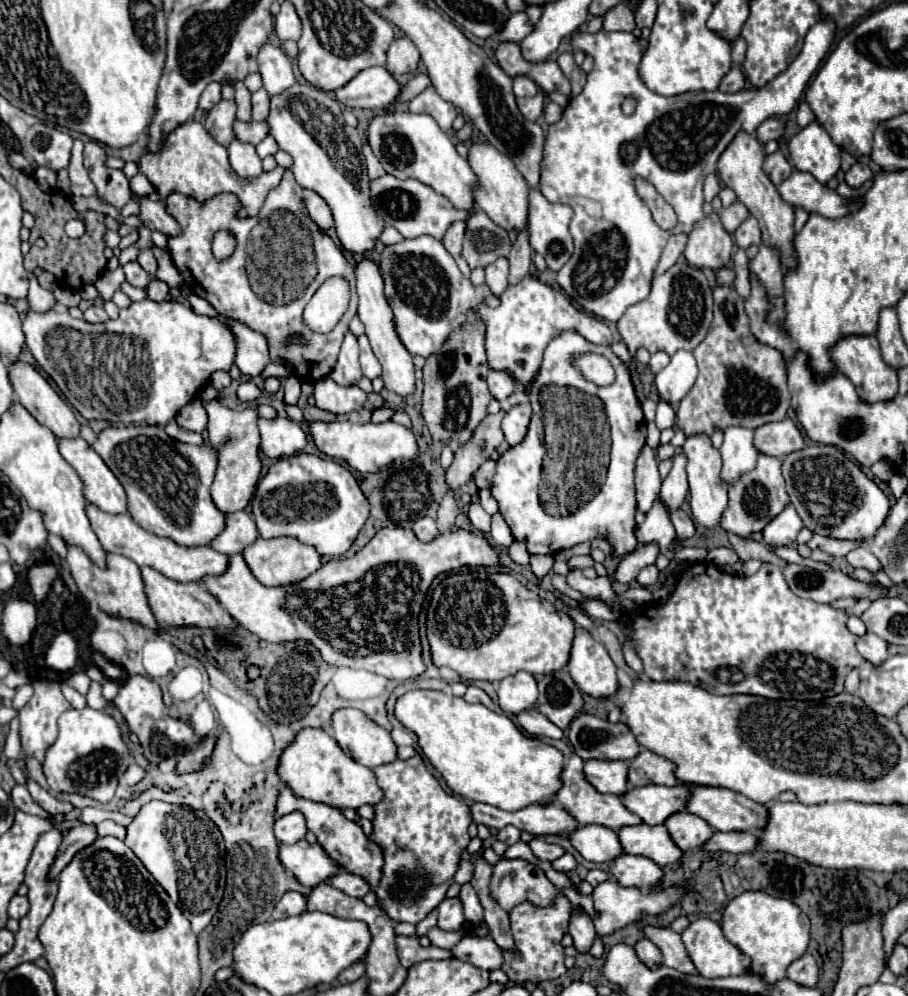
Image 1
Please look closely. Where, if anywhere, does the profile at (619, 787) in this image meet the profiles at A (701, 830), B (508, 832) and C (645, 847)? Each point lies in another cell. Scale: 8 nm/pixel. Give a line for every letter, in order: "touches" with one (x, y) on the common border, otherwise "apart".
A: apart
B: apart
C: apart

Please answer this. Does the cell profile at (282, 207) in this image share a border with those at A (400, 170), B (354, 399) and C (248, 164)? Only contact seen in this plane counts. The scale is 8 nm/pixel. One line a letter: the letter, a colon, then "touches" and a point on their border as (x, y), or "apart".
A: apart
B: touches (320, 379)
C: apart

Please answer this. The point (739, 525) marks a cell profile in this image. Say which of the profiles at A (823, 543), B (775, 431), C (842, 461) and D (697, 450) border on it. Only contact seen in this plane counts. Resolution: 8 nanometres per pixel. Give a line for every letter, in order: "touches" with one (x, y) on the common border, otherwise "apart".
A: apart
B: touches (770, 455)
C: touches (785, 481)
D: touches (726, 506)

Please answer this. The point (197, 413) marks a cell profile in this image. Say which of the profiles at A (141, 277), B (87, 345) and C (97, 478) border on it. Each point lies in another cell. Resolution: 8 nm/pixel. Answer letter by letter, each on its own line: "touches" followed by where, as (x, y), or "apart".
A: apart
B: touches (185, 405)
C: apart

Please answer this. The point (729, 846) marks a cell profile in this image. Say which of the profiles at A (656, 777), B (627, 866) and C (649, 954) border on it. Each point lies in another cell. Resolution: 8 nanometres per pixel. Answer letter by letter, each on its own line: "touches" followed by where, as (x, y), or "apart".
A: apart
B: apart
C: apart

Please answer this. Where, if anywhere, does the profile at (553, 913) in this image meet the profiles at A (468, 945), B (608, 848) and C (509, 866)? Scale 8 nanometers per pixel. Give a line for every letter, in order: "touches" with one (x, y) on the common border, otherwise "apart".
A: touches (502, 958)
B: apart
C: touches (534, 904)

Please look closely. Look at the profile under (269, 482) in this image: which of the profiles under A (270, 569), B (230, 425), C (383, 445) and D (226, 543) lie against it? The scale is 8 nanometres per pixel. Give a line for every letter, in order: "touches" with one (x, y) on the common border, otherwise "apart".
A: touches (296, 539)
B: touches (254, 493)
C: touches (341, 462)
D: touches (254, 522)

